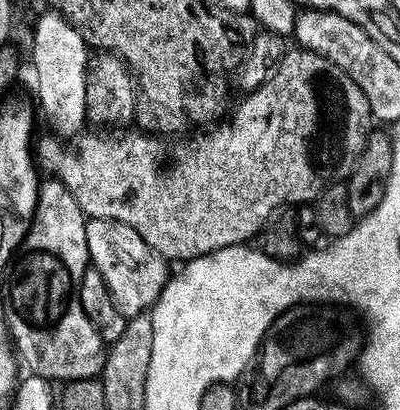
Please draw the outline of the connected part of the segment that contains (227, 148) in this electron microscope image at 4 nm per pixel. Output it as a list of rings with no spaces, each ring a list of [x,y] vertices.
[[[290,48],[273,75],[268,77],[259,88],[246,92],[243,97],[245,98],[238,103],[237,110],[234,111],[230,121],[222,120],[217,123],[222,123],[222,125],[214,124],[212,126],[214,129],[210,133],[197,133],[190,141],[164,141],[161,137],[148,137],[145,133],[121,133],[116,137],[113,134],[116,132],[113,131],[93,131],[97,133],[85,131],[76,138],[77,145],[69,145],[60,136],[48,135],[49,137],[43,138],[42,141],[40,138],[36,142],[35,161],[44,172],[45,169],[49,172],[46,174],[62,181],[67,187],[67,191],[71,191],[71,195],[75,195],[75,203],[79,203],[86,218],[127,223],[127,227],[139,231],[143,243],[147,243],[147,247],[151,247],[158,255],[164,257],[166,262],[188,263],[197,257],[205,257],[208,253],[219,251],[223,247],[252,242],[257,237],[258,230],[277,213],[275,211],[280,205],[301,207],[306,203],[316,202],[318,195],[326,187],[344,182],[348,178],[349,174],[353,172],[353,166],[361,157],[361,152],[365,150],[365,144],[369,141],[371,114],[363,91],[338,65],[331,63],[323,55],[311,53],[307,49]]]

